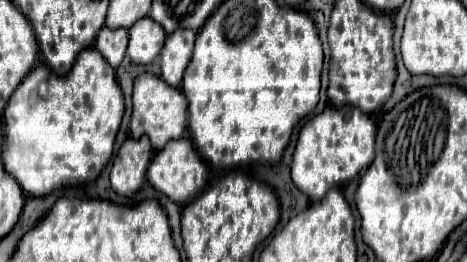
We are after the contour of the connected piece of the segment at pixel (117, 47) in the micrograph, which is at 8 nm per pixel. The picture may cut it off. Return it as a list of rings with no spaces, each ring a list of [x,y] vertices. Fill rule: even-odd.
[[[103,26],[99,36],[97,36],[97,42],[95,42],[95,48],[101,50],[101,54],[105,54],[105,60],[117,68],[125,56],[125,48],[127,48],[127,30],[125,28],[117,28],[117,30],[111,30],[109,26]]]

